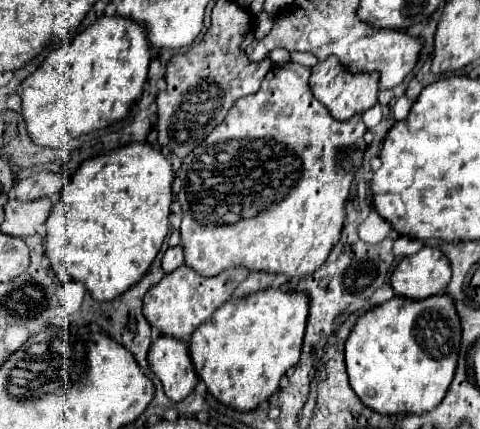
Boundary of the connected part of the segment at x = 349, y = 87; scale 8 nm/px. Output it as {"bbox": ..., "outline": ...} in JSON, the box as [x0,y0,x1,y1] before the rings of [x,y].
{"bbox":[310,57,378,121],"outline":[[[328,57],[312,67],[310,75],[310,89],[314,97],[326,105],[330,115],[334,115],[338,121],[346,121],[352,115],[366,111],[378,103],[378,75],[376,73],[350,73],[348,69],[342,69],[342,63],[336,57]]]}

